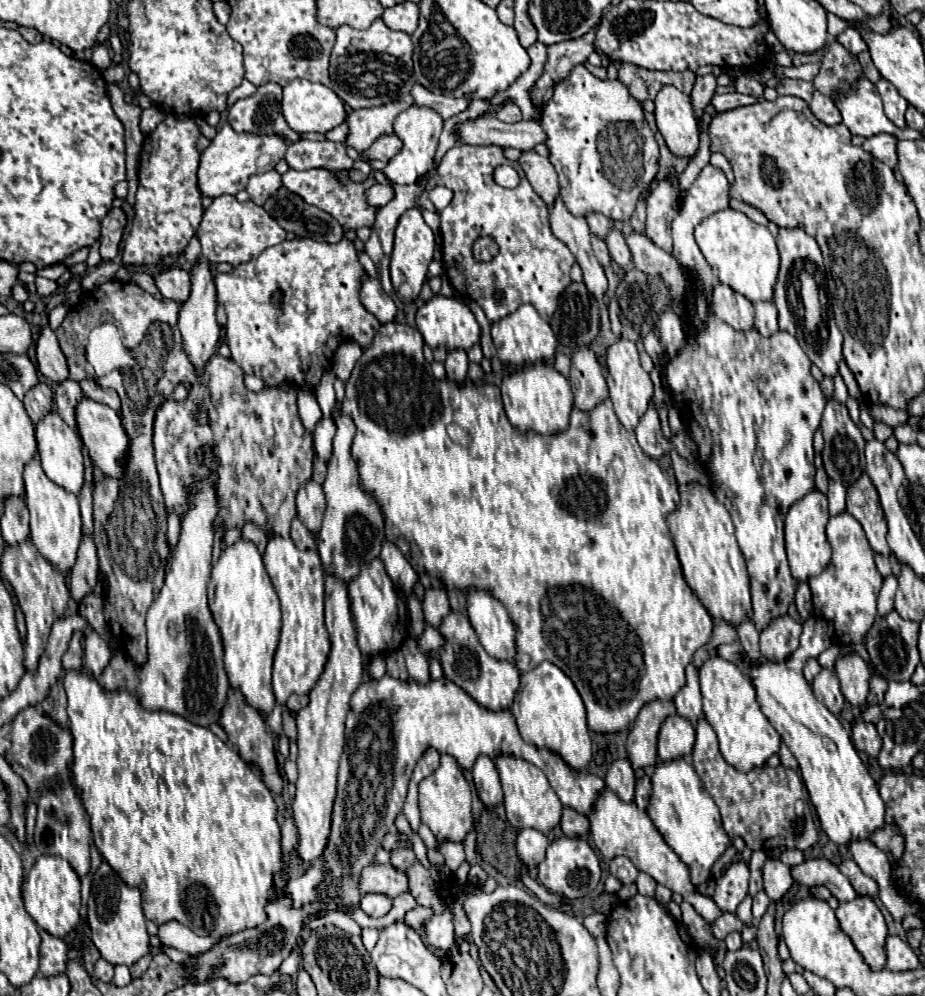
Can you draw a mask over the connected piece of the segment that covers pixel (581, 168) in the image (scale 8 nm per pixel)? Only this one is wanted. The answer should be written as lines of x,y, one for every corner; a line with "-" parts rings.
580,64
568,74
568,78
556,84
554,96
542,108
540,124
548,134
546,146
550,150
550,162
558,172
560,196
566,208
576,216
600,212
610,220
628,220
640,192
648,188
658,172
660,154
654,134
644,120
642,106
628,94
626,86
618,80
598,80

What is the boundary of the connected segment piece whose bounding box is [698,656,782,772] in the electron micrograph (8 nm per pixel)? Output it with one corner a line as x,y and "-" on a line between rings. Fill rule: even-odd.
720,656
708,658
700,668
700,688
704,702
704,716
708,724
714,728
720,740
720,752
724,760
740,772
750,772
752,768
760,768
766,760
780,750
780,734
762,714
762,708
756,700
756,688
750,682
750,676

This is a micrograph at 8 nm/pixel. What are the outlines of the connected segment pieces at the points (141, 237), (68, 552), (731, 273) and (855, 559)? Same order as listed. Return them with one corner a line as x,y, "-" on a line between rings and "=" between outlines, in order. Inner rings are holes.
166,116
164,122
150,134
146,134
140,168
138,168
138,192
136,192
136,218
130,236
124,242
122,264
146,264
156,266
166,254
182,254
192,240
196,228
202,222
202,194
198,188
198,160
196,140
200,128
190,116
=
34,456
24,468
26,506
30,510
30,538
38,552
52,562
60,572
68,572
76,562
76,550
82,538
82,520
78,510
78,498
64,488
52,484
40,466
40,458
=
726,208
702,220
696,226
694,236
706,262
712,266
714,274
718,276
722,284
728,284
732,290
746,296
750,302
774,300
774,286
776,286
780,256
778,256
774,236
768,232
766,226
752,222
746,214
738,210
=
848,512
832,516
826,526
826,536
832,546
832,560
826,570
810,580
814,592
816,614
834,622
836,636
844,644
860,644
864,640
866,630
872,626
876,618
876,598
882,588
882,576
874,564
874,552
868,548
868,540
864,540
864,530

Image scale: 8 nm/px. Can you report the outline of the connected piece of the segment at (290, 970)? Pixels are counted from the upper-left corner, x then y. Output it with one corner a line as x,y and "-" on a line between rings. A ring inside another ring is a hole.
292,952
282,964
280,964
280,972
282,974
288,974
288,976
292,976
292,974
296,974
298,972
298,968
300,968
301,956
298,952

